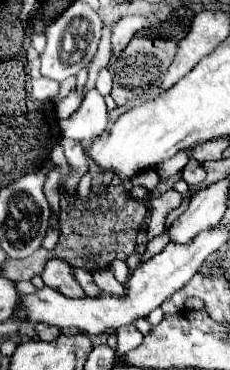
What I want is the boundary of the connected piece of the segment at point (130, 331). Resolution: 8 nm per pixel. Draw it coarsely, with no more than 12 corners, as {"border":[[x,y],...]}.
{"border":[[135,326],[117,330],[117,352],[129,352],[137,348],[143,334]]}

